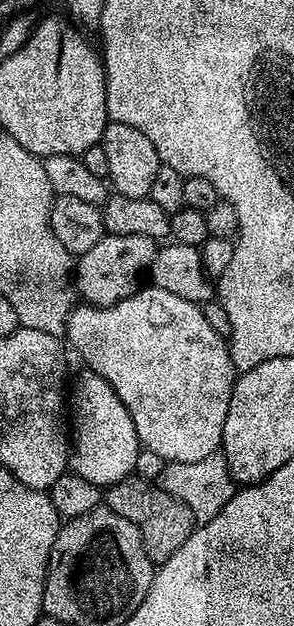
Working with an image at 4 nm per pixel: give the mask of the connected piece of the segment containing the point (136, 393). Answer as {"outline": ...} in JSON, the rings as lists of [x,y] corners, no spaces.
{"outline":[[[144,285],[130,297],[126,297],[109,307],[76,305],[73,306],[72,312],[68,315],[66,343],[69,348],[72,346],[80,354],[81,361],[85,363],[83,366],[87,370],[93,371],[98,377],[102,377],[114,389],[114,393],[118,393],[122,405],[126,405],[126,409],[130,413],[130,421],[134,421],[134,429],[138,433],[141,448],[145,452],[153,451],[164,463],[189,463],[190,461],[202,461],[221,450],[226,413],[230,409],[230,397],[238,378],[238,372],[232,363],[232,352],[225,336],[214,333],[214,329],[206,321],[203,310],[197,304],[186,301],[186,297],[178,297],[178,293],[166,293],[166,289]]]}

